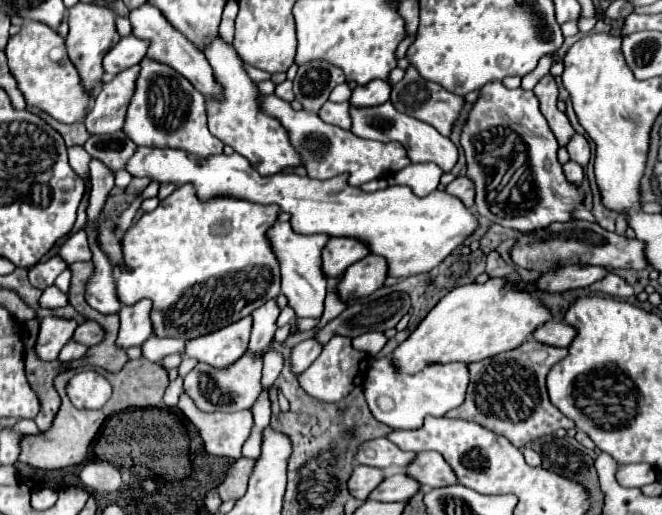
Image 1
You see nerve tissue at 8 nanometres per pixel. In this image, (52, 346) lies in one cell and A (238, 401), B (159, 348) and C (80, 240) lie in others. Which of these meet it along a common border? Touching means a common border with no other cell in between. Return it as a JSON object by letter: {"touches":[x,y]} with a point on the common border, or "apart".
{"A":"apart","B":"apart","C":"apart"}

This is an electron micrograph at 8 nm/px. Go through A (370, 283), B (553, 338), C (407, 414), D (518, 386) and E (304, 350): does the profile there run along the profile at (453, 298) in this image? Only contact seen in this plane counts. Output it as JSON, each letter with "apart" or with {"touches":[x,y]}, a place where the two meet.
{"A":"apart","B":{"touches":[540,325]},"C":{"touches":[424,366]},"D":{"touches":[500,353]},"E":"apart"}

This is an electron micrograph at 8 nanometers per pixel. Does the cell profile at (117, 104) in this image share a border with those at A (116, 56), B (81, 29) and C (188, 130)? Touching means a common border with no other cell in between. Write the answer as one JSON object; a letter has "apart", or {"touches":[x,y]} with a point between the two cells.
{"A":{"touches":[121,71]},"B":{"touches":[99,85]},"C":{"touches":[131,97]}}

